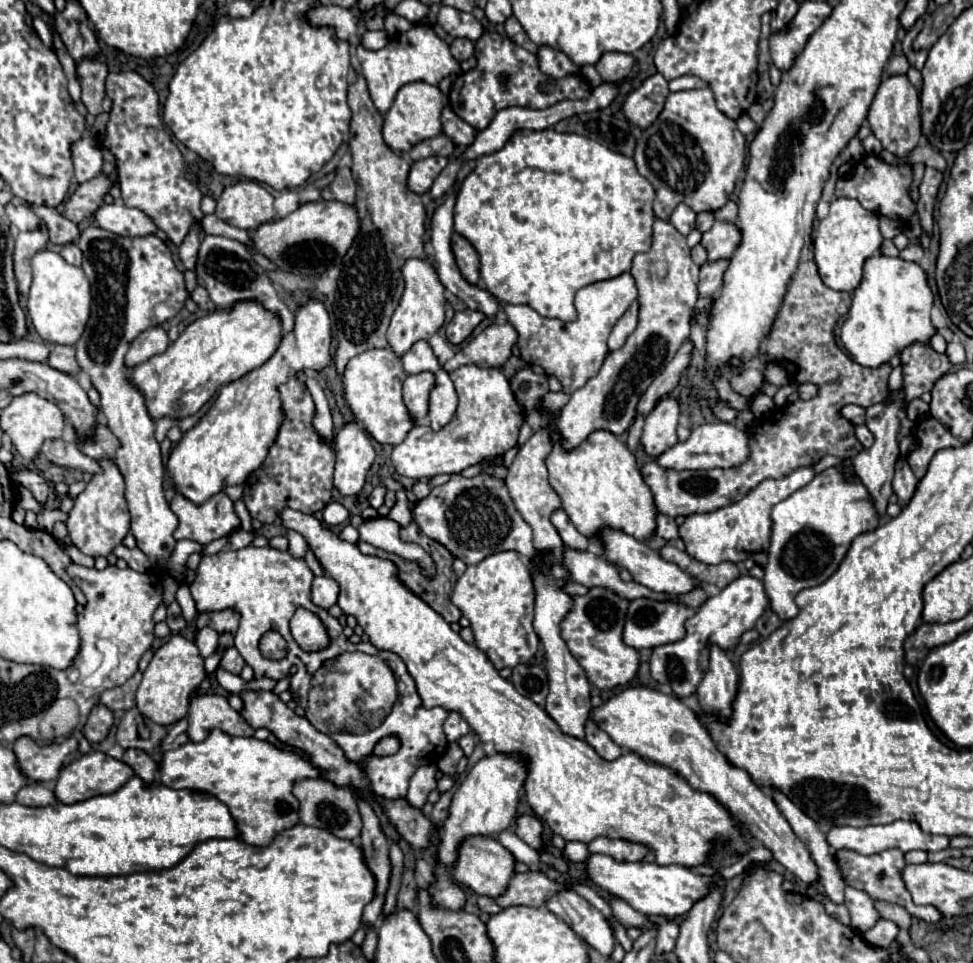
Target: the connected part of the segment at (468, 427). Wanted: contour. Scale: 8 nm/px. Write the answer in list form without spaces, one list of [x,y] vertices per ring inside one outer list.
[[[465,365],[465,367],[459,367],[457,371],[449,373],[449,377],[457,387],[457,397],[459,397],[459,405],[457,405],[453,419],[439,431],[433,431],[429,425],[415,425],[407,433],[403,443],[393,447],[391,463],[399,475],[405,475],[411,479],[429,479],[439,473],[447,473],[447,475],[461,473],[463,469],[467,469],[487,457],[503,455],[507,449],[511,449],[517,443],[517,435],[519,435],[521,423],[523,423],[523,411],[521,411],[519,403],[515,401],[509,381],[501,373],[501,369],[481,369],[477,365]]]

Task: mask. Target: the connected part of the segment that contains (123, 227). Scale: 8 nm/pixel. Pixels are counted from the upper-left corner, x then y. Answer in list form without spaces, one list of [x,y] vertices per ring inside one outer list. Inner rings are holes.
[[[117,203],[101,205],[93,213],[93,225],[125,237],[141,237],[157,231],[157,225],[153,225],[153,221],[145,217],[145,213]]]

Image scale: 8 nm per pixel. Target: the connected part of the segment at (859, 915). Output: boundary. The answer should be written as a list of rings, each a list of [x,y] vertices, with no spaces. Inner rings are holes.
[[[847,887],[845,889],[845,907],[849,905],[849,915],[851,915],[851,927],[857,931],[865,933],[877,923],[877,911],[873,909],[873,899],[859,889]]]

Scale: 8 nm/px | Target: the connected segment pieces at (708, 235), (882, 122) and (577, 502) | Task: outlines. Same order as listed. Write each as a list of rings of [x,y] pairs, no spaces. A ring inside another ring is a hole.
[[[715,221],[709,231],[703,233],[701,245],[707,249],[707,261],[719,261],[729,259],[733,255],[733,249],[737,247],[737,241],[741,241],[741,233],[737,233],[737,227],[733,223]]]
[[[891,75],[881,79],[879,89],[873,97],[873,103],[867,113],[867,121],[871,125],[873,135],[883,143],[883,147],[899,157],[907,155],[913,147],[917,147],[921,137],[919,123],[919,93],[909,83],[907,75]]]
[[[597,429],[577,449],[565,449],[557,431],[551,431],[551,441],[553,451],[547,457],[549,483],[561,497],[561,509],[569,515],[579,533],[593,537],[601,525],[613,525],[613,529],[621,529],[641,541],[653,535],[657,517],[653,495],[645,481],[641,481],[633,453],[617,435]]]

